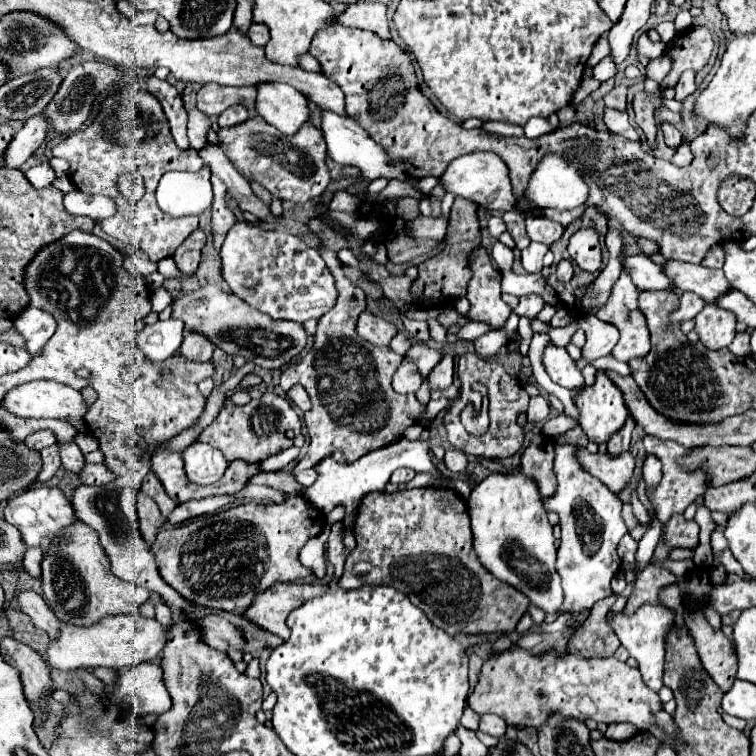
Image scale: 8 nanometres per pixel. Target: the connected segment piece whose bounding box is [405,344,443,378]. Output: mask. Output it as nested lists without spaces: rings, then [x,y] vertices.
[[[413,344],[413,348],[405,354],[405,358],[407,360],[413,360],[417,364],[417,368],[419,368],[421,376],[427,378],[429,372],[441,362],[443,354],[439,350],[435,350],[435,348],[425,346],[425,344]]]

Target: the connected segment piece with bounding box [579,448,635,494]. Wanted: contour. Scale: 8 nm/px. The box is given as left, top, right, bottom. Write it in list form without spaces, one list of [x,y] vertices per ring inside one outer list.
[[[579,448],[579,456],[581,464],[585,464],[585,470],[589,470],[595,478],[609,486],[613,494],[619,494],[633,478],[635,458],[631,456],[631,452],[627,452],[625,456],[617,456],[617,460],[613,460],[609,454],[591,454],[585,448]]]

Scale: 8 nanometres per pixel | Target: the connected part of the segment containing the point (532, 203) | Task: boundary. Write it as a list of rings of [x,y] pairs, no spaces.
[[[545,154],[539,160],[537,168],[533,170],[523,196],[529,202],[529,208],[533,208],[533,210],[543,210],[543,208],[573,210],[573,208],[579,208],[579,206],[583,206],[587,202],[589,186],[585,184],[581,172],[573,164],[569,164],[563,156],[559,156],[559,154]]]

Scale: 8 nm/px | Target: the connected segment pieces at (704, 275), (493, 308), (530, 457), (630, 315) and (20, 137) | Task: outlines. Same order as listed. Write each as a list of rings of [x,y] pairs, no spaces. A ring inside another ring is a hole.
[[[669,260],[663,268],[665,272],[669,272],[669,278],[677,284],[679,292],[695,292],[707,304],[717,304],[721,296],[733,290],[733,286],[725,280],[721,270],[705,268],[701,264],[685,264],[677,260]]]
[[[483,246],[471,252],[469,264],[473,268],[473,280],[467,290],[471,308],[465,316],[473,322],[489,324],[491,330],[505,328],[511,308],[501,300],[501,272],[491,264],[491,258]]]
[[[537,436],[531,446],[521,456],[521,472],[535,478],[541,496],[551,498],[557,488],[557,480],[553,474],[553,458],[555,458],[555,440]]]
[[[623,270],[621,276],[619,276],[619,280],[617,280],[617,282],[613,284],[613,288],[611,288],[609,300],[607,300],[607,302],[599,308],[599,312],[597,312],[597,318],[599,318],[599,320],[613,324],[613,326],[621,332],[621,338],[619,338],[617,346],[613,348],[613,356],[615,356],[617,360],[623,360],[623,362],[627,362],[627,360],[631,360],[631,358],[643,357],[647,355],[651,349],[650,333],[649,330],[647,330],[645,316],[641,314],[641,310],[639,310],[639,306],[637,306],[637,296],[639,296],[637,286],[631,282],[631,276]]]
[[[37,114],[37,118],[29,118],[21,130],[15,132],[13,140],[9,142],[5,156],[1,160],[1,168],[21,168],[29,156],[43,144],[47,126],[43,114]]]

